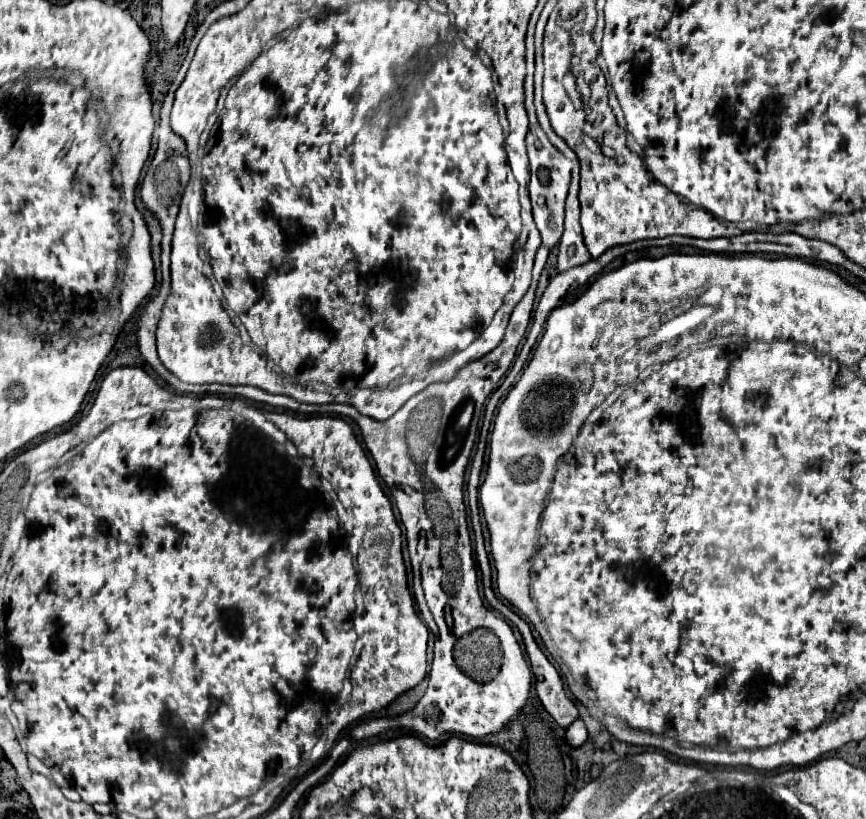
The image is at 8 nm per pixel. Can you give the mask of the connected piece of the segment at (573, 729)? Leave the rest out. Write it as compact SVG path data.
M577 719L569 729L567 729L567 743L571 747L581 747L587 741L587 729L581 719Z

